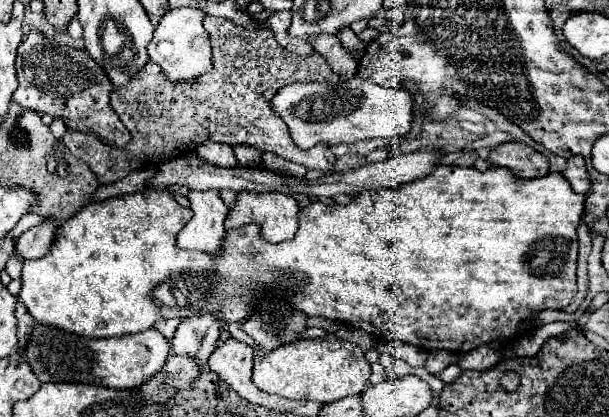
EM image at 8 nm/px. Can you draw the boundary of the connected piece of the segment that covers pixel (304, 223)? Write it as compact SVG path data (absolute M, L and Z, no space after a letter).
M437 165L435 173L431 177L387 187L387 189L373 189L359 193L351 203L347 205L325 205L325 203L309 203L299 211L299 231L291 241L271 245L261 235L261 227L255 225L243 225L239 229L231 229L223 237L223 249L217 255L201 253L201 251L185 251L177 247L177 233L185 227L185 223L191 219L191 209L183 207L175 201L173 193L167 189L143 189L133 195L113 197L107 201L95 201L85 205L77 215L63 221L57 231L55 239L49 247L49 251L35 261L27 261L23 265L23 287L19 293L19 299L25 303L29 313L45 325L55 325L59 329L65 329L69 333L87 335L87 337L115 337L115 335L127 335L127 333L139 333L149 327L161 317L195 317L195 315L217 315L221 323L243 323L251 313L255 311L255 299L271 293L275 297L283 297L285 301L293 301L293 309L305 313L307 317L325 317L335 319L341 324L359 328L373 335L375 339L383 341L401 341L415 345L419 349L435 351L435 349L447 349L455 353L469 353L477 349L479 345L493 345L493 343L511 343L515 337L521 335L521 325L533 323L541 311L545 309L565 309L577 295L577 281L575 281L575 269L577 269L577 225L583 215L585 199L583 195L577 195L569 181L561 173L549 173L547 177L525 181L517 179L509 169L503 167L491 167L485 173L479 173L473 167L447 167Z

